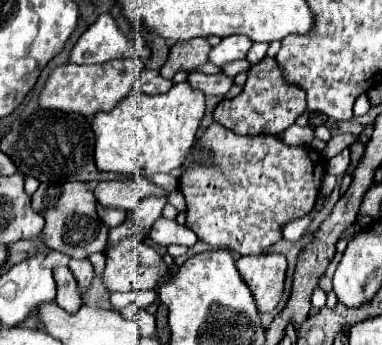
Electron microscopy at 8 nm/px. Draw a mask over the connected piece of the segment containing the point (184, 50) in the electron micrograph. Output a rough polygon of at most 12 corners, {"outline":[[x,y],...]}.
{"outline":[[205,37],[169,47],[161,67],[165,79],[207,63],[211,45]]}

